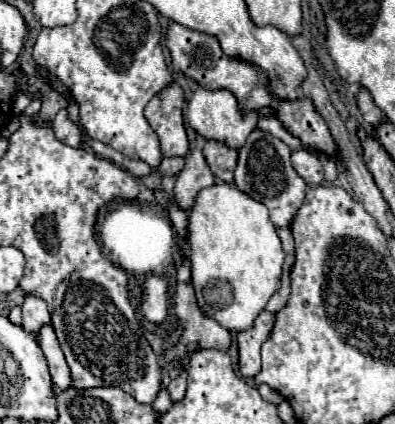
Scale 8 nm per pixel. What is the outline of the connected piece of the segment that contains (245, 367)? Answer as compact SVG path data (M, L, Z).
M261 312L255 318L253 328L237 332L237 346L239 346L239 370L245 378L255 376L261 370L261 358L259 350L261 344L269 338L271 328L275 322L275 314L271 312Z

